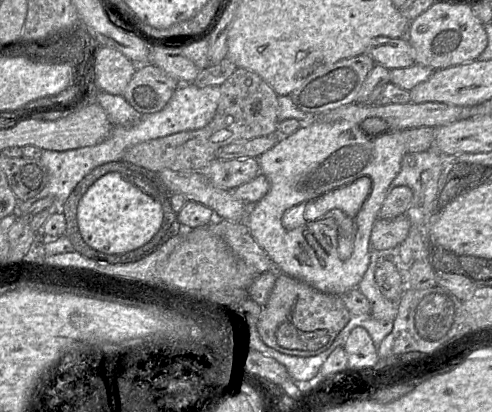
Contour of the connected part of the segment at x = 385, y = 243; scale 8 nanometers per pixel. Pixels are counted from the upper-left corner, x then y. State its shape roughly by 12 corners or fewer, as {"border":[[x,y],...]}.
{"border":[[409,218],[377,219],[371,248],[388,250],[408,236]]}

